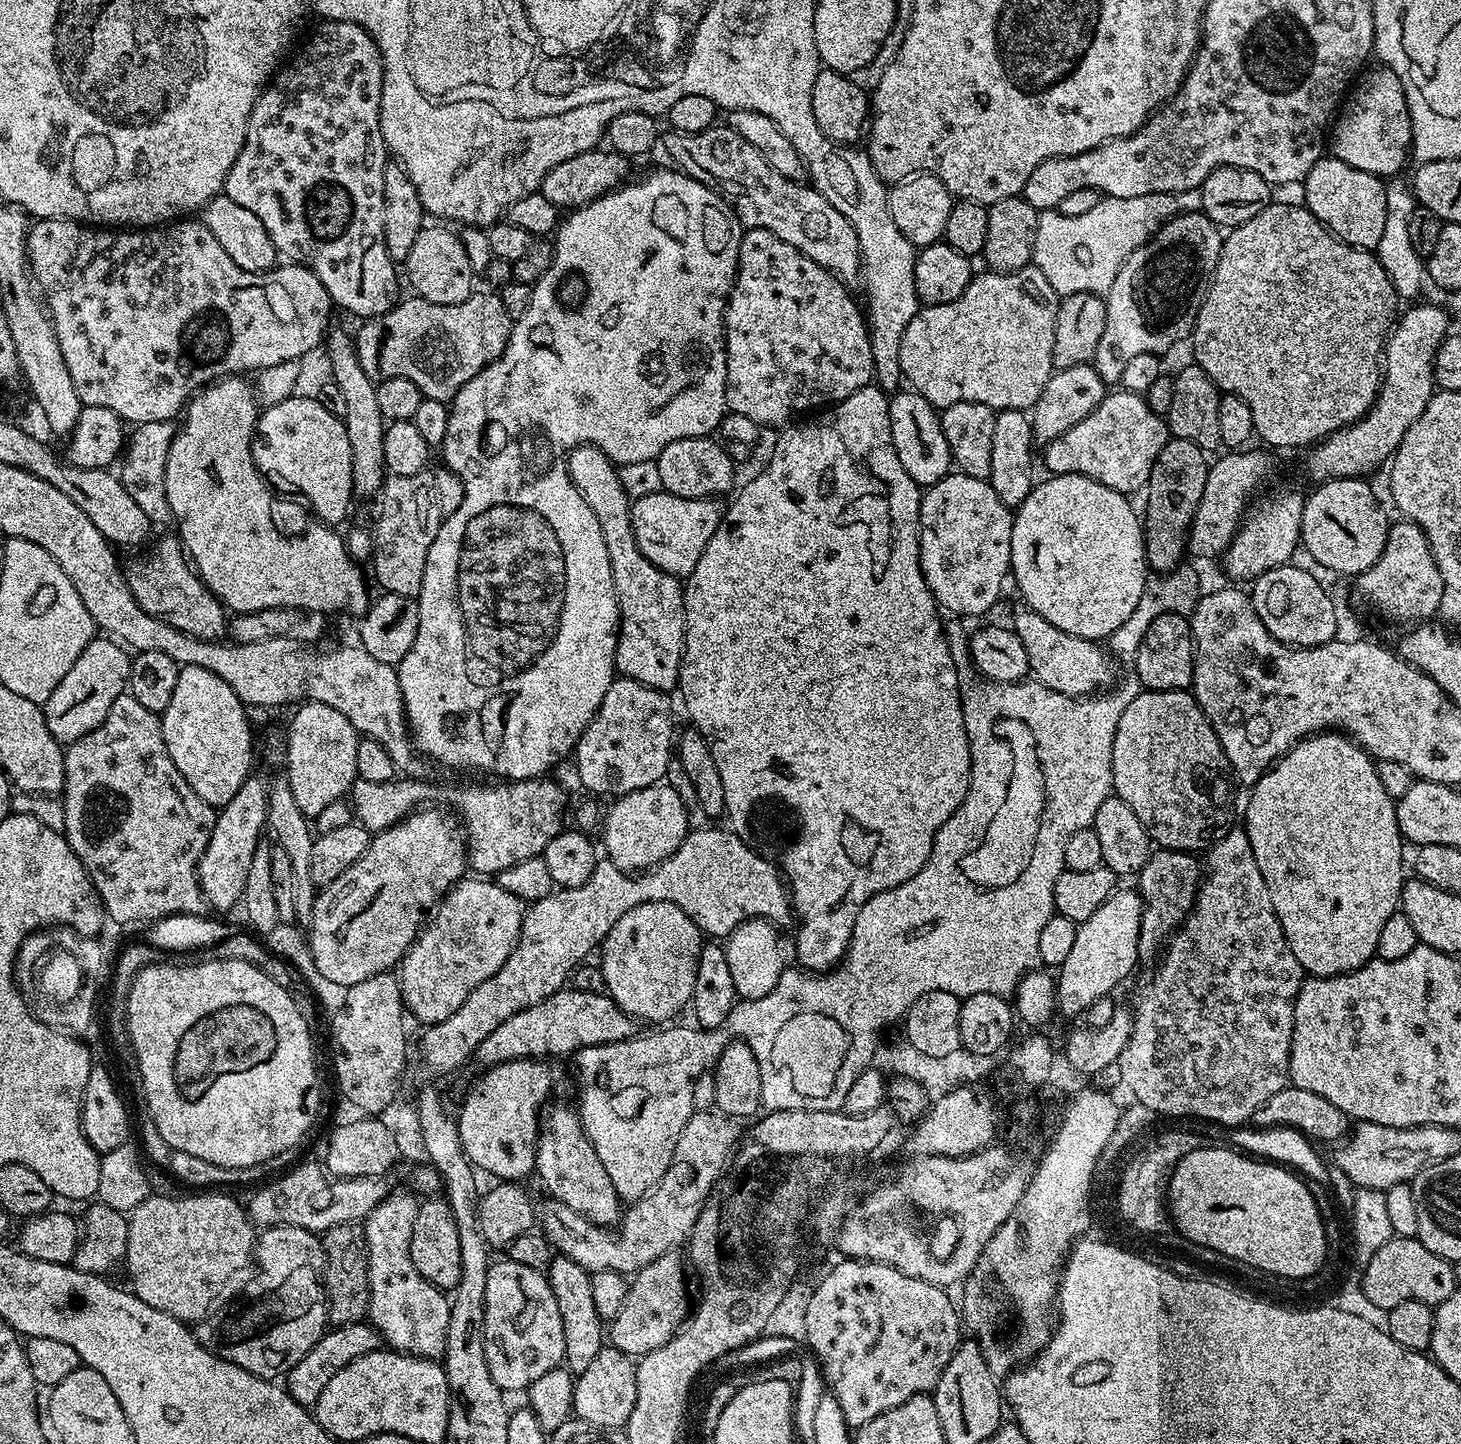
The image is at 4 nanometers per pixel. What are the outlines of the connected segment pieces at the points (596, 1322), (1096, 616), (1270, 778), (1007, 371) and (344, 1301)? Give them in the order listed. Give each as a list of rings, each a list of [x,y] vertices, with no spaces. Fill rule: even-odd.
[[[556,1254],[546,1269],[546,1275],[550,1290],[554,1290],[554,1302],[558,1302],[558,1314],[562,1317],[563,1363],[573,1377],[578,1377],[582,1370],[586,1370],[586,1366],[590,1366],[590,1362],[594,1362],[594,1357],[606,1344],[606,1324],[600,1319],[598,1310],[594,1307],[590,1287],[592,1273],[578,1266],[578,1262]]]
[[[1071,472],[1065,476],[1055,474],[1047,477],[1037,483],[1030,490],[1030,494],[1020,503],[1020,507],[1015,509],[1012,518],[1012,537],[1010,538],[1010,558],[1012,566],[1010,569],[1011,579],[1016,579],[1016,588],[1020,591],[1020,596],[1027,607],[1033,608],[1038,614],[1042,614],[1042,618],[1046,618],[1046,622],[1050,622],[1050,626],[1058,626],[1058,630],[1066,630],[1066,634],[1074,634],[1078,638],[1086,638],[1087,640],[1103,641],[1105,638],[1112,636],[1114,630],[1118,630],[1118,626],[1122,626],[1122,622],[1126,622],[1126,618],[1130,618],[1130,614],[1134,611],[1134,606],[1138,606],[1138,598],[1142,598],[1142,590],[1144,582],[1150,575],[1150,569],[1147,559],[1144,555],[1144,529],[1142,527],[1141,517],[1132,509],[1132,504],[1127,495],[1118,490],[1110,490],[1110,486],[1102,486],[1102,482],[1091,480],[1089,476],[1079,476]]]
[[[1335,730],[1313,734],[1300,743],[1295,744],[1286,755],[1280,757],[1268,771],[1262,774],[1262,778],[1258,778],[1258,782],[1251,785],[1248,796],[1248,809],[1244,812],[1244,821],[1242,827],[1246,835],[1250,838],[1250,846],[1254,850],[1254,862],[1258,862],[1258,870],[1262,870],[1262,878],[1266,878],[1266,890],[1270,890],[1270,902],[1274,902],[1274,910],[1278,914],[1278,922],[1282,926],[1282,930],[1286,934],[1286,942],[1290,946],[1290,950],[1294,950],[1294,958],[1298,958],[1298,962],[1305,970],[1309,977],[1314,976],[1342,976],[1345,972],[1353,972],[1356,968],[1361,968],[1363,964],[1367,964],[1369,960],[1376,956],[1376,947],[1378,946],[1378,934],[1385,924],[1386,918],[1390,918],[1390,914],[1394,914],[1400,908],[1400,895],[1404,889],[1406,873],[1404,873],[1404,848],[1406,849],[1406,841],[1398,830],[1398,818],[1396,817],[1396,801],[1390,798],[1390,794],[1386,794],[1386,790],[1382,786],[1382,782],[1378,779],[1376,773],[1376,760],[1369,756],[1359,744],[1350,736],[1343,735]]]
[[[1035,266],[1017,272],[994,272],[973,275],[966,290],[954,302],[921,307],[910,318],[910,326],[902,334],[900,374],[932,407],[943,410],[954,402],[982,402],[994,409],[1019,408],[1031,410],[1046,382],[1052,377],[1054,354],[1054,322],[1058,297],[1054,286],[1046,282],[1046,274]]]
[[[363,1223],[339,1224],[322,1233],[324,1275],[322,1283],[328,1295],[328,1319],[333,1325],[359,1324],[367,1317],[370,1306],[368,1247]]]

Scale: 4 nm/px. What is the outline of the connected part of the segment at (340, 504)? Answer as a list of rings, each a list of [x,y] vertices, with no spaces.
[[[294,394],[259,413],[256,435],[252,437],[252,457],[261,473],[273,472],[297,488],[316,519],[329,526],[340,526],[348,507],[354,504],[350,438],[346,438],[341,417],[330,414],[311,395],[300,395]]]

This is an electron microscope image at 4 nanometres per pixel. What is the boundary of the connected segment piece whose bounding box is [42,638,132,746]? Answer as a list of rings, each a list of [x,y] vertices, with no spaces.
[[[108,638],[100,639],[88,644],[86,650],[78,654],[78,662],[70,666],[66,678],[58,682],[54,694],[50,694],[50,698],[42,705],[46,726],[50,726],[50,734],[54,734],[61,746],[72,744],[78,738],[90,734],[90,730],[98,727],[106,714],[110,714],[114,698],[118,698],[125,691],[132,669],[132,656],[119,643]]]

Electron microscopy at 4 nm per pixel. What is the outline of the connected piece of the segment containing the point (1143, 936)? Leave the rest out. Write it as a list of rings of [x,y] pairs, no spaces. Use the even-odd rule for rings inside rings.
[[[1156,850],[1149,855],[1146,866],[1138,873],[1140,901],[1144,903],[1144,913],[1138,934],[1140,960],[1155,961],[1162,945],[1172,933],[1183,924],[1196,902],[1196,891],[1202,879],[1202,864],[1195,855],[1171,850]]]

